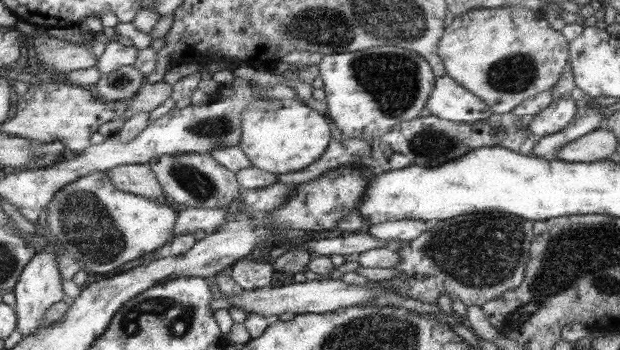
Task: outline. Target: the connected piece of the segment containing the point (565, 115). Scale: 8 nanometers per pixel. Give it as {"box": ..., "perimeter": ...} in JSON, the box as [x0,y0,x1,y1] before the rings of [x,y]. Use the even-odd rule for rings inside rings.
{"box":[528,96,577,137],"perimeter":[[[564,96],[535,114],[528,128],[541,137],[557,134],[558,131],[565,130],[577,115],[575,101],[571,98],[565,99]]]}

